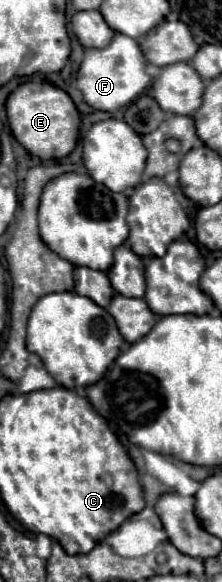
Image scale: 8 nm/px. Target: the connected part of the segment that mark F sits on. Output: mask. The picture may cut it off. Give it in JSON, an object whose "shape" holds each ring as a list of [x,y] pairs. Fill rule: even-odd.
{"shape":[[[116,33],[112,43],[104,49],[86,49],[84,61],[78,69],[78,89],[84,95],[84,101],[100,111],[116,111],[132,103],[148,85],[150,77],[144,71],[146,59],[132,37]]]}

